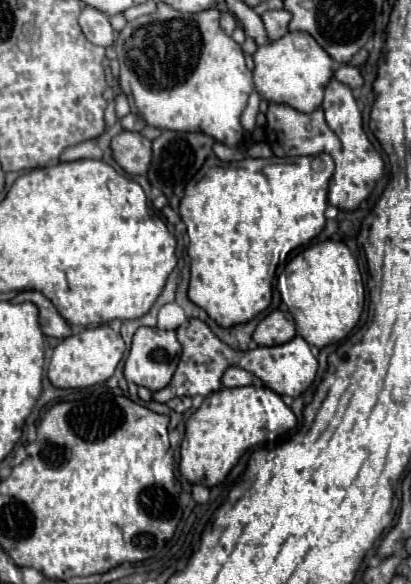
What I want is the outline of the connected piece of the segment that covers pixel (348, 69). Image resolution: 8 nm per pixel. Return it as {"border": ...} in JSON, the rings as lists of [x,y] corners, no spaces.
{"border":[[[350,64],[340,66],[340,68],[336,70],[336,74],[334,74],[334,76],[336,76],[338,80],[342,80],[344,84],[350,84],[350,88],[352,88],[352,90],[364,84],[364,78],[362,78],[362,74],[360,74],[360,68],[350,66]]]}

